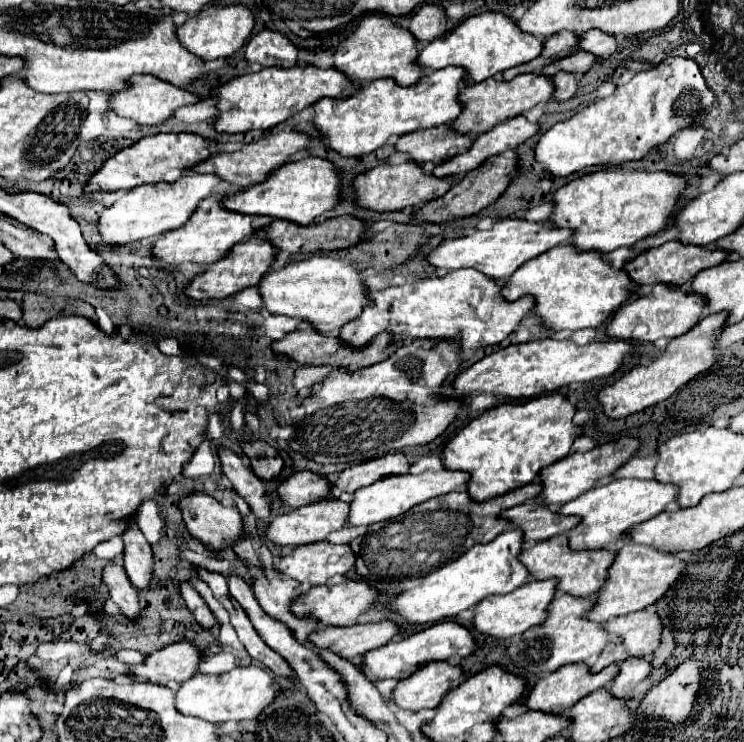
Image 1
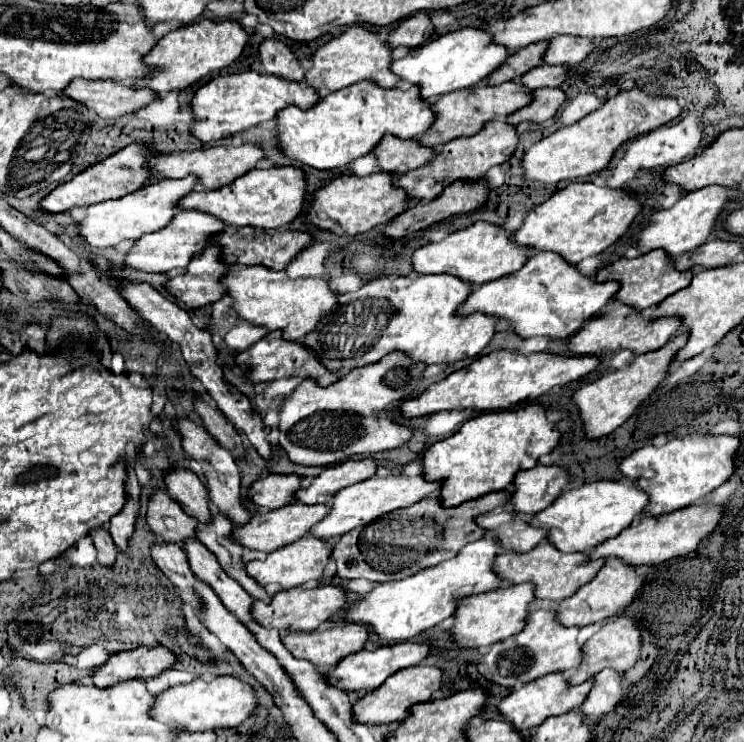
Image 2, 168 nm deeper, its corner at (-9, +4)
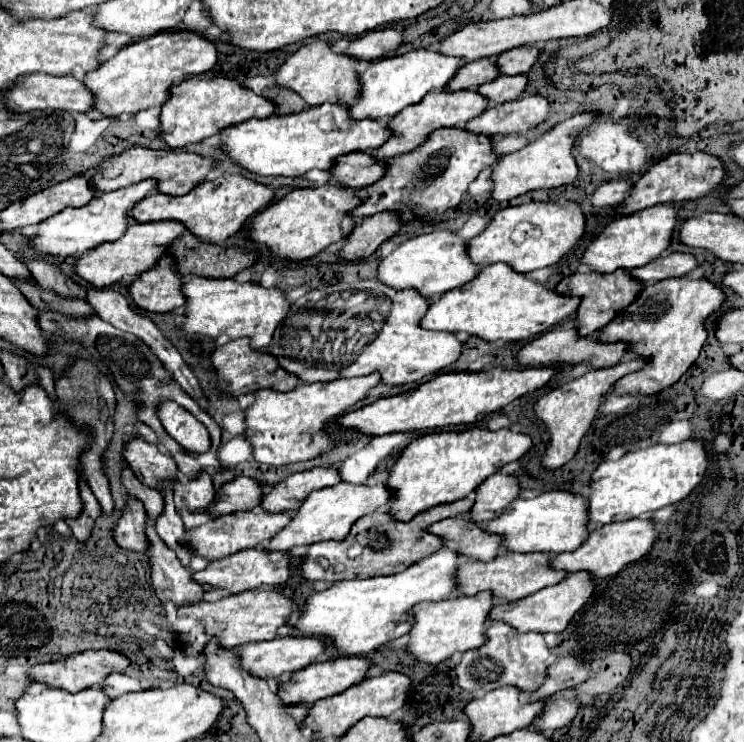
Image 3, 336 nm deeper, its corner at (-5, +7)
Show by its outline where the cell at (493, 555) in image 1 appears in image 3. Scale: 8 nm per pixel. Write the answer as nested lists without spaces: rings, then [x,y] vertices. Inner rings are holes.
[[[441,548],[433,556],[415,562],[407,570],[391,576],[377,576],[367,580],[341,580],[329,590],[315,592],[307,602],[297,608],[291,626],[299,628],[305,636],[331,638],[335,646],[349,656],[363,656],[381,644],[387,644],[407,634],[415,624],[411,608],[423,600],[443,600],[455,596],[457,584],[457,562],[461,554],[453,548]]]

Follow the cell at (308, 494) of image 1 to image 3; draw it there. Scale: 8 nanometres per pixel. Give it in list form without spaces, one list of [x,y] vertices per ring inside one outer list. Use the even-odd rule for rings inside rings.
[[[247,476],[235,478],[217,492],[215,508],[211,512],[219,516],[219,514],[231,514],[239,510],[253,510],[261,504],[263,494],[265,494],[265,486],[261,482]]]

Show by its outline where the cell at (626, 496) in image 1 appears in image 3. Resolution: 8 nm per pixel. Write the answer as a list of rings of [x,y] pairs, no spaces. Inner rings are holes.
[[[549,490],[535,498],[521,498],[505,508],[503,514],[485,526],[491,534],[503,536],[503,546],[513,552],[573,552],[589,536],[589,504],[587,496],[567,490]]]

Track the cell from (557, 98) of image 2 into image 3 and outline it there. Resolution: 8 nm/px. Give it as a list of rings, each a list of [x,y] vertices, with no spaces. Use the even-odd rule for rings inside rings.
[[[531,92],[519,100],[503,102],[487,108],[475,120],[467,122],[467,130],[487,136],[505,136],[513,132],[523,132],[529,124],[541,124],[551,110],[547,96]]]

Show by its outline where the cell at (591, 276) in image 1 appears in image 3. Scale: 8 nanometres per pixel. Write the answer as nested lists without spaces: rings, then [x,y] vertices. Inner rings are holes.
[[[489,264],[479,276],[461,288],[445,292],[431,304],[421,320],[427,330],[443,332],[469,332],[483,340],[527,340],[547,332],[547,328],[563,322],[579,308],[579,296],[563,296],[541,282],[531,280],[527,274],[513,270],[509,264]]]

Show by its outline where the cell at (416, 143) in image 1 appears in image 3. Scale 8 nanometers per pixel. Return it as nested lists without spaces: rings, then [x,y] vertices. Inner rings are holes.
[[[351,152],[337,160],[333,178],[349,188],[365,188],[385,174],[385,162],[377,160],[371,152]]]

